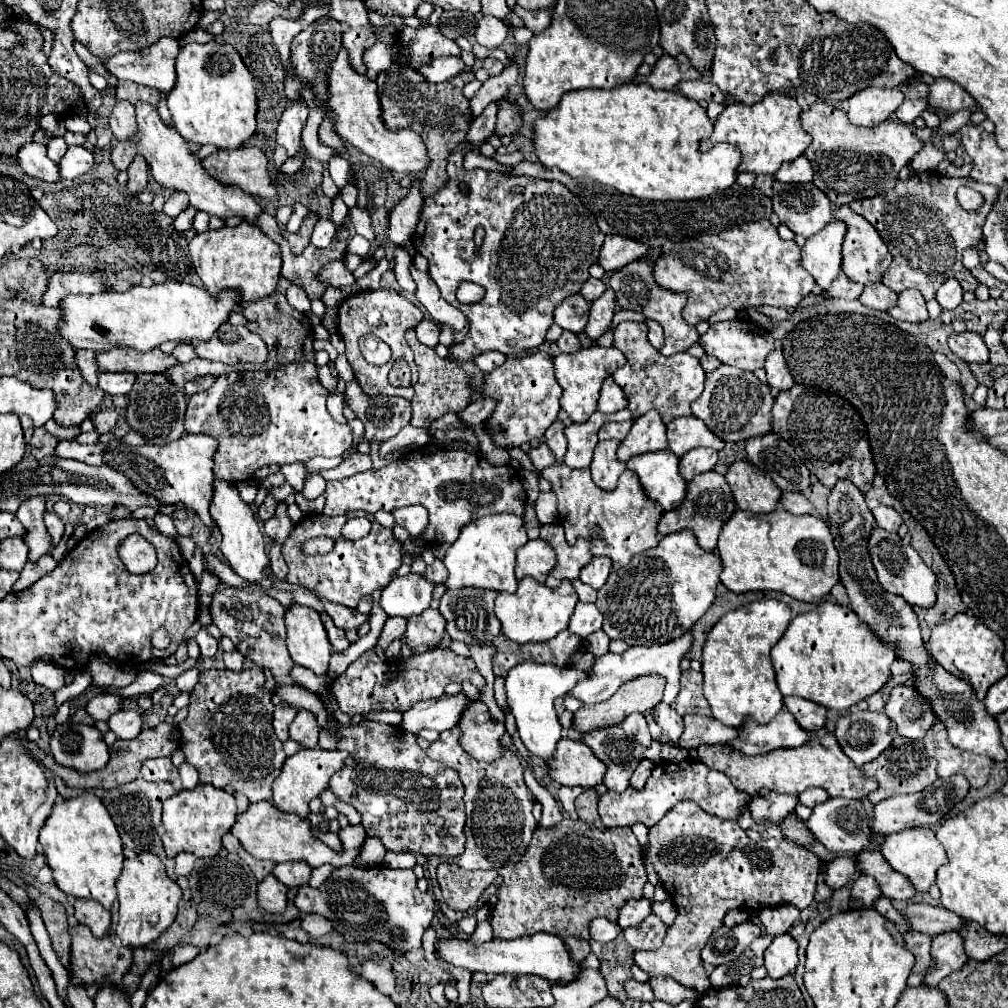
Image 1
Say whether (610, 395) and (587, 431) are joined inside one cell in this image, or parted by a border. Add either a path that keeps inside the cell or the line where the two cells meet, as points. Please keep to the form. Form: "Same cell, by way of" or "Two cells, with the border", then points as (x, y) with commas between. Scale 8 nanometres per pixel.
Two cells, with the border (597, 411), (606, 414), (617, 414), (618, 412), (621, 412), (623, 409), (626, 408)

